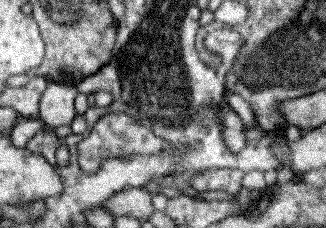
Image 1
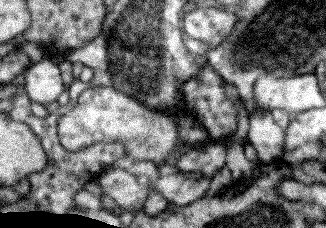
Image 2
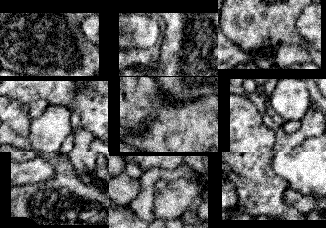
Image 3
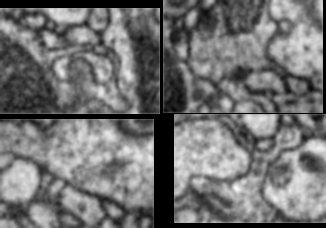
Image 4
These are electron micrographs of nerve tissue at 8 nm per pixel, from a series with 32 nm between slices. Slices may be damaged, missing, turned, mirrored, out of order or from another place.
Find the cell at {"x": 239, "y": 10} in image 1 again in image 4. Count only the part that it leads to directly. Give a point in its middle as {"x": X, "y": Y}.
{"x": 50, "y": 39}

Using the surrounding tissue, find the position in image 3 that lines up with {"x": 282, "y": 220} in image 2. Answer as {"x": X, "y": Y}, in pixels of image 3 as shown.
{"x": 38, "y": 202}

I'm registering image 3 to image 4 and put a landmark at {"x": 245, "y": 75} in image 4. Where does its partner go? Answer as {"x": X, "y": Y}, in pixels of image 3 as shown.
{"x": 274, "y": 43}

